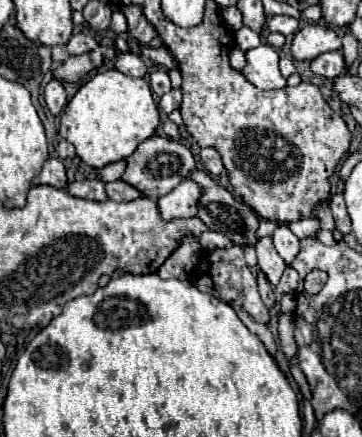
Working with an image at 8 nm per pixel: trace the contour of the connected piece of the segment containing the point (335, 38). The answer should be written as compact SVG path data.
M307 24L295 32L291 52L297 60L313 60L315 56L341 48L341 36L323 24Z

